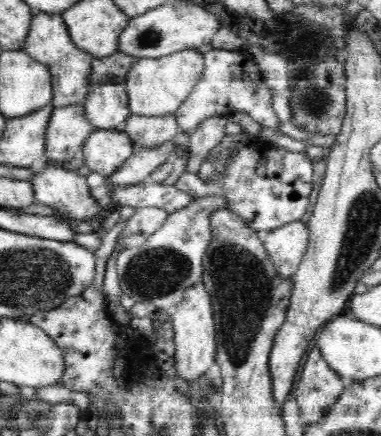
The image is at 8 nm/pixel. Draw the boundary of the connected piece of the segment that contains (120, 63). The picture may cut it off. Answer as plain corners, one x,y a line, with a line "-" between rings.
117,51
109,57
92,57
91,71
89,71
89,89
101,82
124,83
132,62
136,60
131,56
123,55

